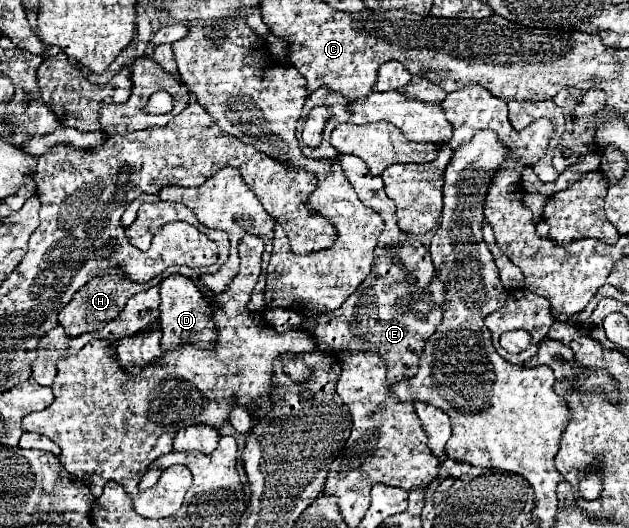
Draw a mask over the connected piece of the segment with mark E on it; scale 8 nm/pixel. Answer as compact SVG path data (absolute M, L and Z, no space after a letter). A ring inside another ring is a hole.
M339 155L343 171L353 185L355 193L367 207L375 209L385 223L385 229L379 235L379 243L375 247L375 261L369 277L359 285L359 289L343 303L341 309L325 315L317 315L311 323L305 321L303 327L311 329L321 351L371 351L379 353L387 361L387 379L389 383L399 383L401 379L411 379L417 373L421 351L425 349L427 339L433 335L437 325L441 323L443 311L431 309L425 319L413 315L407 305L407 297L415 297L429 287L433 277L433 263L429 251L413 237L397 229L395 203L383 191L383 179L369 173L367 165L353 155ZM397 299L403 303L397 305Z

